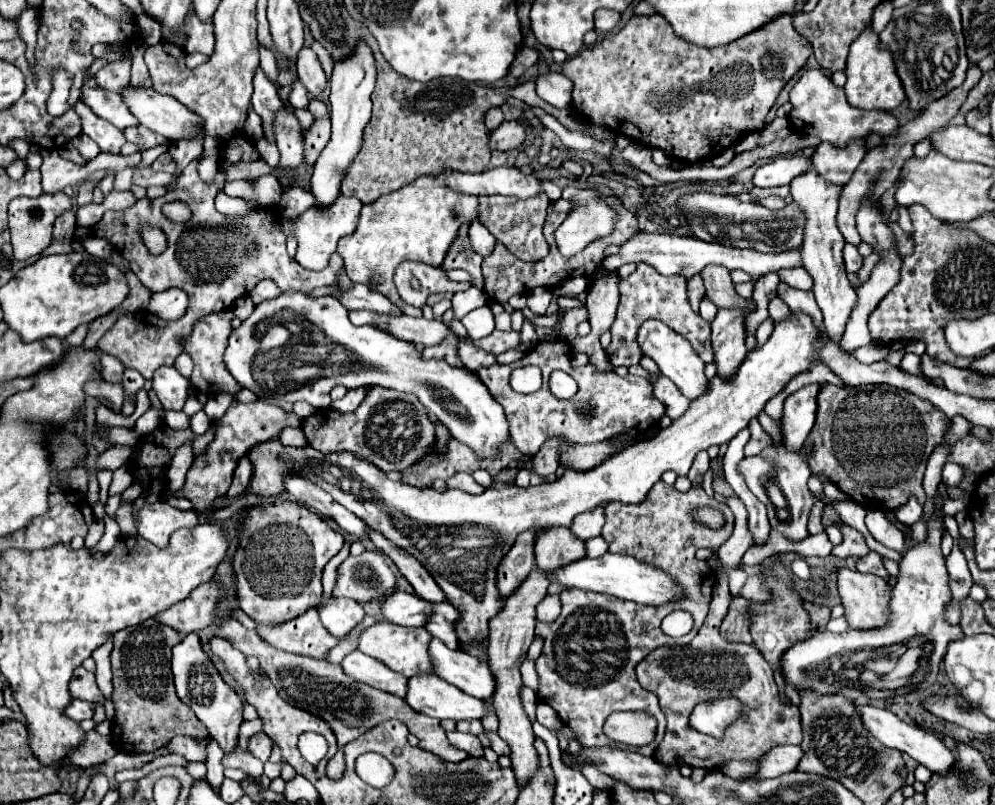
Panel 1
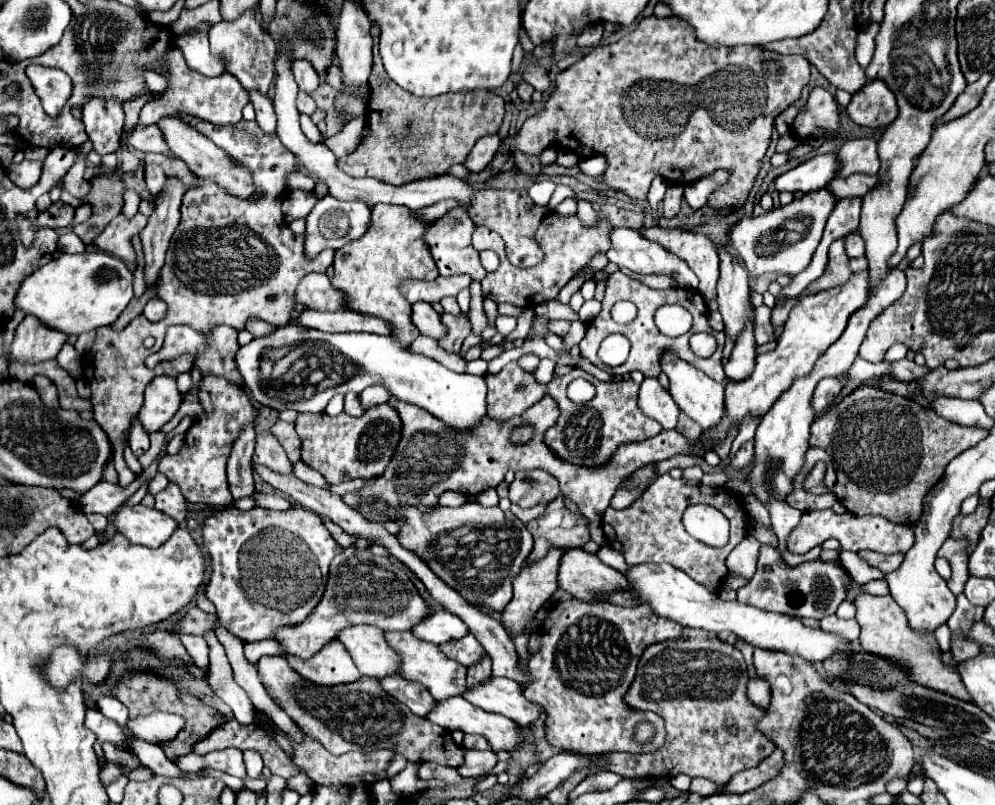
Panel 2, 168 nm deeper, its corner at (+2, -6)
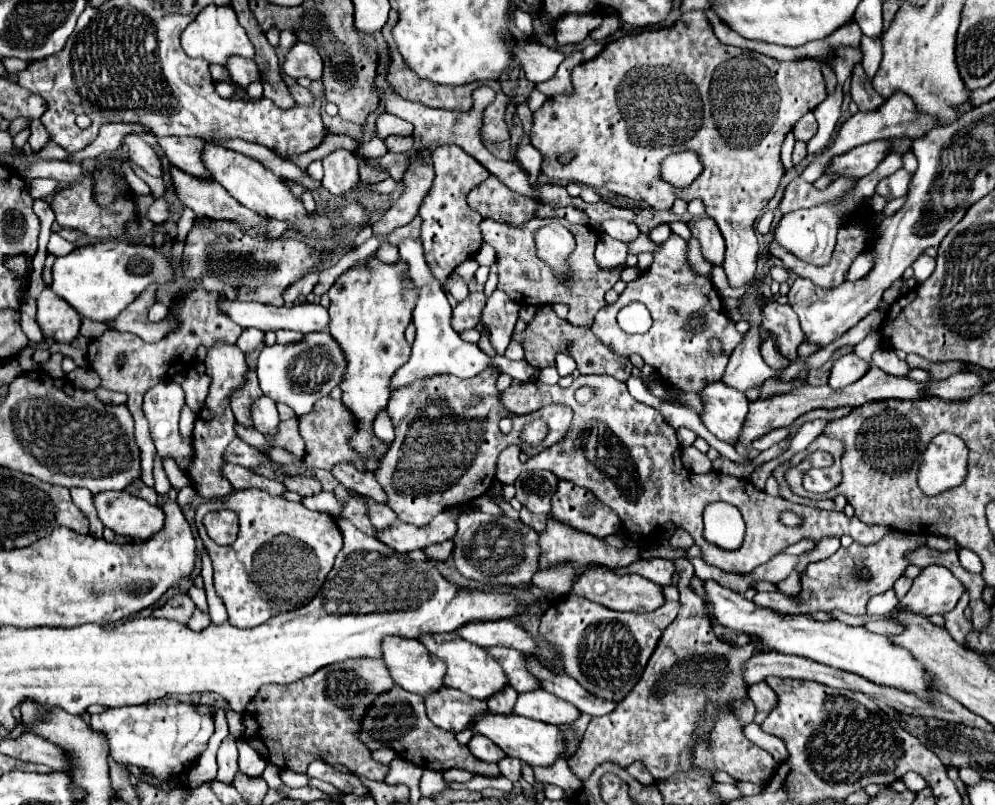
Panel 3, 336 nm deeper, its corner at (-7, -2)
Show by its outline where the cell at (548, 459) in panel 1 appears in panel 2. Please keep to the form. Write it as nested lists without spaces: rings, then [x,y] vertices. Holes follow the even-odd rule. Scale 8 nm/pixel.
[[[545,470],[517,472],[509,484],[509,500],[521,508],[531,508],[537,502],[551,502],[561,494],[557,480]]]

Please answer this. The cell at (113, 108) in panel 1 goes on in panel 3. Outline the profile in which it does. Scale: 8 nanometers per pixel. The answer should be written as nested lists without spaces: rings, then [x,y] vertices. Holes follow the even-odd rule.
[[[168,136],[168,138],[158,138],[158,144],[170,158],[170,162],[182,170],[188,172],[190,176],[198,176],[202,180],[212,178],[206,172],[206,166],[202,164],[202,148],[204,140],[194,138],[194,136]]]

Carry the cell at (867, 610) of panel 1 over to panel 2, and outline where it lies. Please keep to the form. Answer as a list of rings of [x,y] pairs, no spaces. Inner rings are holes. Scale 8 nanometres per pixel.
[[[859,592],[853,600],[855,608],[857,608],[857,616],[855,620],[861,626],[861,636],[859,636],[859,646],[861,650],[869,652],[869,654],[877,654],[877,656],[885,656],[895,660],[897,664],[901,664],[903,668],[907,668],[911,672],[913,682],[945,692],[949,696],[955,696],[959,700],[971,700],[967,690],[961,684],[961,678],[957,676],[957,672],[953,668],[945,668],[941,662],[941,650],[937,646],[937,640],[933,634],[929,636],[921,636],[917,632],[913,632],[907,624],[907,616],[905,612],[895,604],[895,600],[891,596],[875,596],[869,592]]]

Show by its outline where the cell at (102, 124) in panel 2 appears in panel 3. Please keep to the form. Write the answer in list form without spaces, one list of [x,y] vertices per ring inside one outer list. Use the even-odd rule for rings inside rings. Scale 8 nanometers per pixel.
[[[130,134],[124,138],[124,144],[128,146],[130,160],[134,160],[142,170],[146,170],[150,176],[156,176],[156,178],[164,176],[164,168],[162,168],[158,154],[142,136]]]

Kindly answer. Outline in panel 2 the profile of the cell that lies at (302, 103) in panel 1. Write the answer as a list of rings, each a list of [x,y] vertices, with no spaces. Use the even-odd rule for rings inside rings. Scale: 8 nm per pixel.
[[[301,114],[301,130],[303,130],[303,134],[311,140],[311,142],[321,142],[321,132],[319,132],[319,128],[311,122],[311,118],[307,116],[307,114]]]

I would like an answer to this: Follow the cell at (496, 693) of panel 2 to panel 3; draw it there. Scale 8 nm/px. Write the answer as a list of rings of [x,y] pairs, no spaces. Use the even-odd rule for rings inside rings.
[[[532,690],[526,694],[518,694],[518,702],[514,706],[514,714],[526,716],[532,720],[542,720],[546,724],[562,726],[572,724],[580,712],[570,702],[546,692],[546,690]]]

